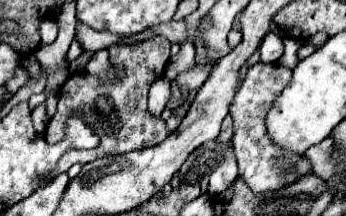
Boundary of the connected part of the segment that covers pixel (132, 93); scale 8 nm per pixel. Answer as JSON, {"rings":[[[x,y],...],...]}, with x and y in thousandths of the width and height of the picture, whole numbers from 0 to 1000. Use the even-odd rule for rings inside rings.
{"rings":[[[445,167],[434,185],[416,185],[416,194],[399,194],[382,213],[329,204],[324,241],[318,241],[318,287],[329,306],[353,306],[364,324],[364,361],[353,380],[301,389],[249,333],[208,343],[191,370],[191,389],[168,426],[173,435],[168,509],[133,593],[133,630],[162,630],[162,657],[173,657],[185,630],[185,602],[191,602],[191,556],[202,546],[208,519],[225,519],[243,546],[243,565],[254,565],[254,583],[266,583],[272,620],[283,620],[289,667],[283,667],[283,685],[257,694],[197,694],[173,731],[173,750],[156,787],[156,815],[173,796],[191,796],[220,750],[254,759],[283,731],[364,713],[382,694],[410,694],[410,685],[462,667],[486,630],[480,574],[462,546],[434,537],[434,519],[422,509],[428,407],[451,380],[451,361],[462,361],[474,343],[486,269],[491,269],[491,194],[474,167]],[[335,435],[347,435],[347,454],[335,454]]]}

